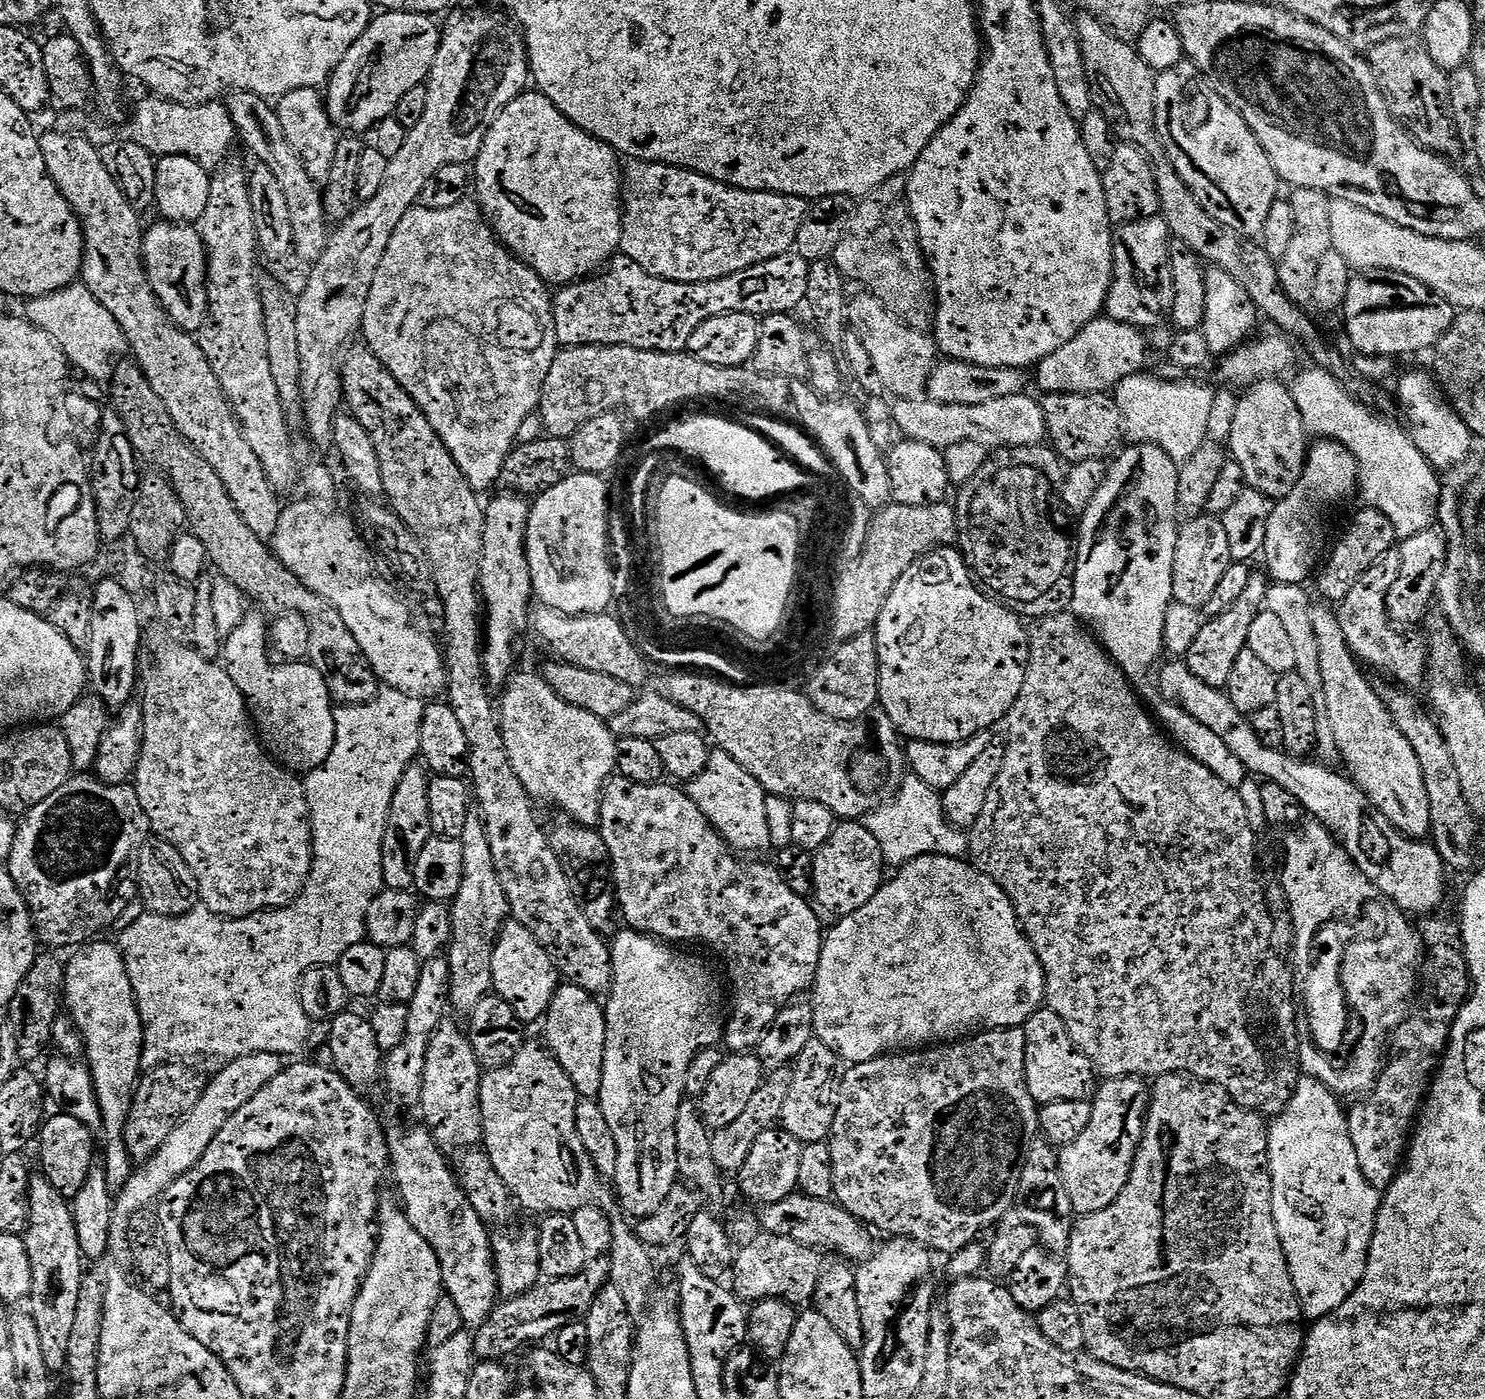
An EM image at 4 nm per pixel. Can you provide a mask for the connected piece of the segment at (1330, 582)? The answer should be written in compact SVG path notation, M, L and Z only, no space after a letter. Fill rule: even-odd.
M1364 506L1361 509L1361 512L1349 522L1348 529L1341 534L1340 541L1333 548L1331 545L1314 580L1314 584L1320 587L1321 594L1333 602L1344 600L1346 594L1350 594L1350 589L1354 587L1354 582L1358 582L1358 578L1362 578L1362 574L1366 574L1366 570L1370 570L1370 566L1374 566L1374 562L1382 558L1382 554L1393 551L1398 544L1394 526L1385 514L1372 507Z

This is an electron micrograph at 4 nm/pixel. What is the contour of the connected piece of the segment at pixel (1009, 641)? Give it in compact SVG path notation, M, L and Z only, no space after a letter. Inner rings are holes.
M955 547L933 548L931 552L920 556L894 582L894 590L890 590L890 598L886 598L886 606L882 606L882 614L876 620L874 635L878 646L878 662L880 663L880 698L879 707L894 722L897 732L908 740L925 740L926 742L942 742L953 744L969 740L972 736L987 733L987 728L992 728L996 723L1003 721L1009 710L1014 706L1018 694L1022 690L1022 682L1026 678L1028 669L1028 649L1030 636L1024 632L1025 621L1017 616L1011 608L1005 606L999 599L993 598L987 591L982 590L981 585L974 579L973 573L964 561L963 555Z

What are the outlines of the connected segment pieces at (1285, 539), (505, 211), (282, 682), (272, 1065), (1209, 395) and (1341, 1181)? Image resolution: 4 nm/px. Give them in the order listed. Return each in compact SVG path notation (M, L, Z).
M1317 439L1309 447L1308 461L1304 463L1298 486L1294 486L1288 496L1273 503L1267 523L1262 551L1263 567L1275 583L1303 585L1313 579L1326 552L1324 532L1319 528L1324 520L1324 511L1350 499L1354 494L1356 496L1359 482L1358 462L1346 446L1336 440Z
M526 90L514 102L510 102L498 114L498 118L488 128L480 152L474 161L474 196L480 205L484 219L492 226L492 231L500 238L500 243L519 258L526 267L534 270L540 279L549 286L563 286L585 279L597 270L603 269L613 256L617 255L622 234L622 160L618 153L606 142L594 138L586 130L579 128L574 121L566 118L550 98L538 90Z
M260 610L249 611L244 621L223 641L222 663L224 669L234 678L234 686L243 694L248 704L248 715L269 756L289 772L307 774L314 771L334 750L336 737L336 708L326 678L307 662L277 662L270 651L270 624L265 613Z
M251 1052L249 1055L233 1057L210 1082L203 1087L195 1103L191 1105L169 1127L163 1142L148 1160L136 1166L136 1170L117 1191L113 1199L111 1243L120 1245L125 1241L129 1221L144 1209L149 1209L174 1181L188 1173L217 1136L217 1132L229 1119L250 1102L254 1095L278 1076L284 1067L283 1057L270 1052Z
M1159 375L1126 377L1114 389L1118 410L1122 410L1124 434L1132 444L1153 444L1177 462L1189 460L1208 440L1206 425L1217 389L1196 380L1162 380Z
M1304 1076L1296 1083L1296 1090L1293 1092L1290 1102L1285 1106L1283 1112L1275 1117L1268 1124L1268 1165L1272 1175L1272 1209L1274 1210L1274 1222L1280 1235L1280 1241L1284 1247L1284 1253L1290 1266L1290 1274L1294 1282L1294 1290L1300 1299L1300 1310L1309 1321L1315 1322L1324 1316L1329 1316L1350 1294L1354 1294L1356 1287L1362 1282L1362 1274L1368 1265L1368 1251L1372 1245L1372 1235L1376 1225L1376 1215L1380 1209L1381 1193L1362 1174L1362 1166L1358 1166L1358 1154L1354 1154L1354 1142L1350 1138L1348 1129L1348 1117L1346 1108L1343 1108L1341 1101L1328 1089L1327 1083L1316 1079L1315 1076Z

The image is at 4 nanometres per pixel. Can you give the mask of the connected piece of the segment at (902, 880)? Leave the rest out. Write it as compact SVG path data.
M923 856L911 860L897 872L900 873L893 880L891 877L885 882L878 890L878 894L874 894L874 898L870 898L866 906L862 906L862 910L852 912L849 916L840 916L837 924L830 928L824 938L816 983L811 993L813 996L810 996L814 1014L812 1031L815 1039L830 1046L830 1050L837 1052L841 1061L848 1066L870 1062L879 1056L900 1054L905 1050L920 1050L925 1046L939 1046L967 1040L979 1036L981 1032L993 1032L999 1028L1018 1028L1045 1003L1044 967L1038 958L1036 948L1021 928L1014 906L1002 890L1002 886L995 884L986 873L978 871L964 858L955 860L949 856Z

